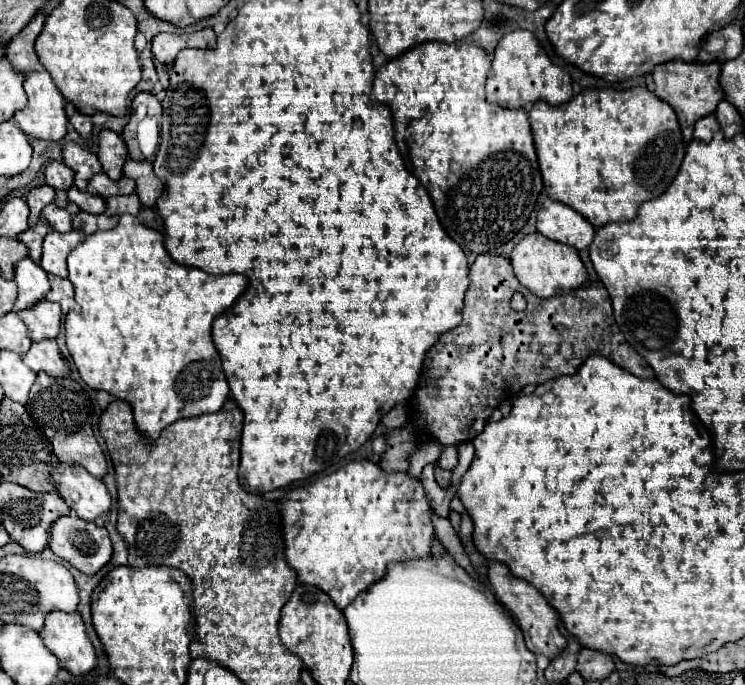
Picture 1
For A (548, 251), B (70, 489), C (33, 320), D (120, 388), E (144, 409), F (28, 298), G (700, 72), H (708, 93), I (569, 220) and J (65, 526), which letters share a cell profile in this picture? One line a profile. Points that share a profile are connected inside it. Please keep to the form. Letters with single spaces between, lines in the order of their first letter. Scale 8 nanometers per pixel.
A
B
C
D E
F
G H
I
J

